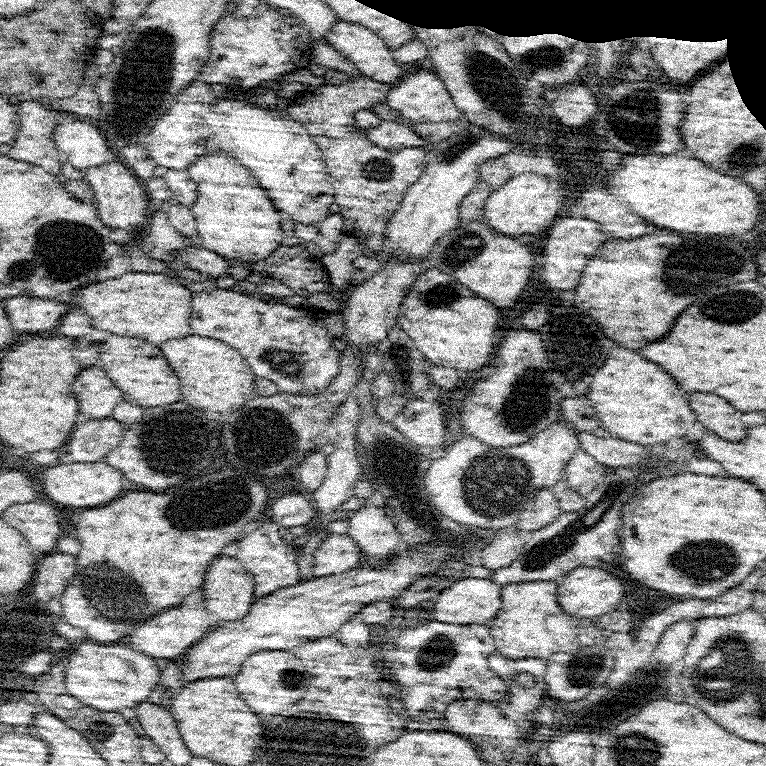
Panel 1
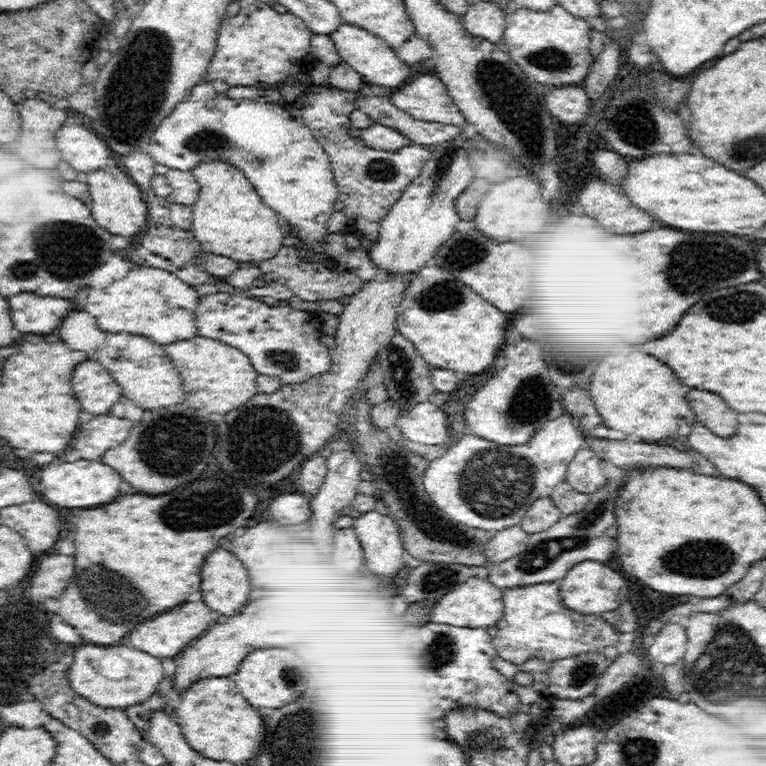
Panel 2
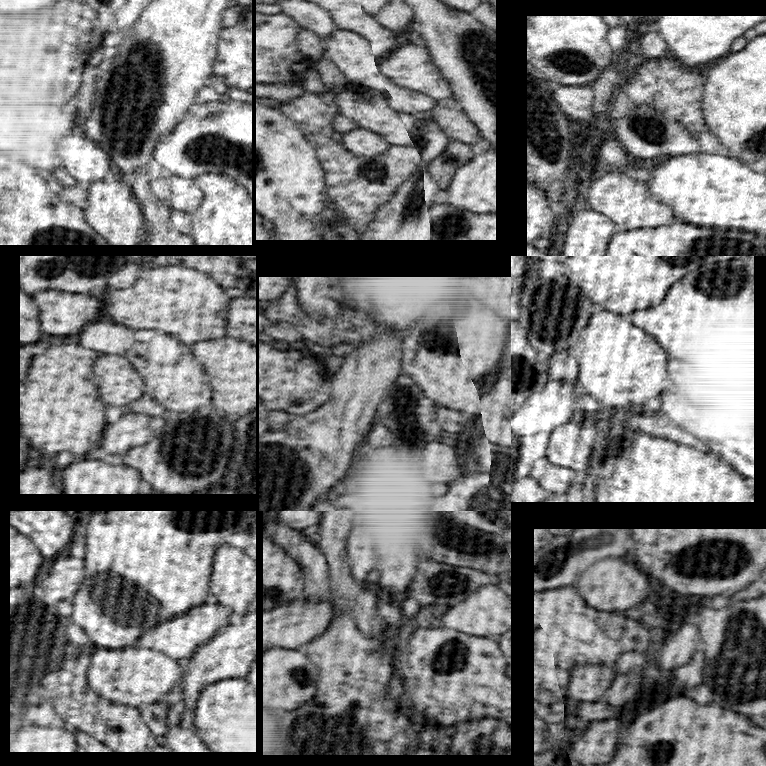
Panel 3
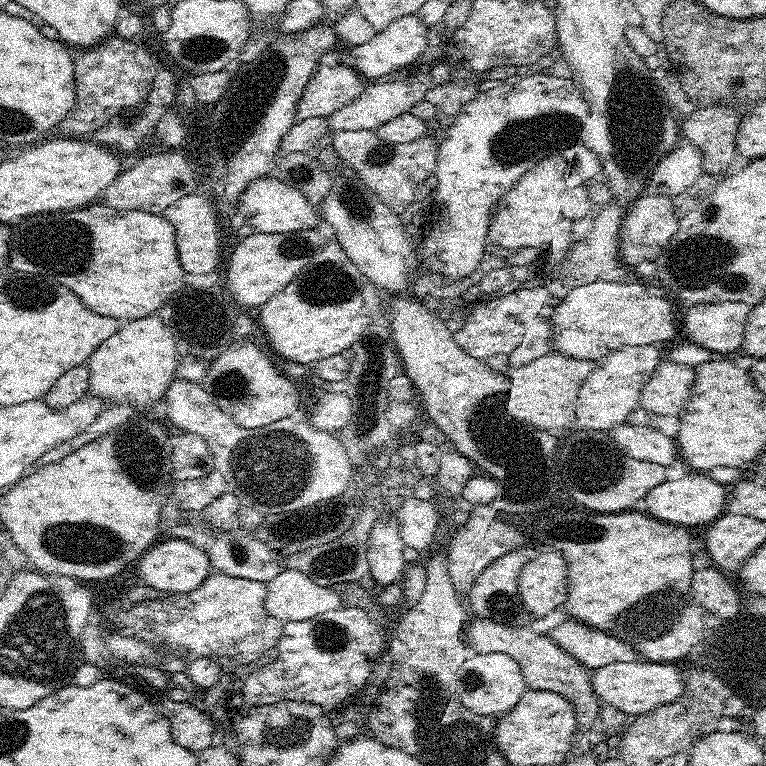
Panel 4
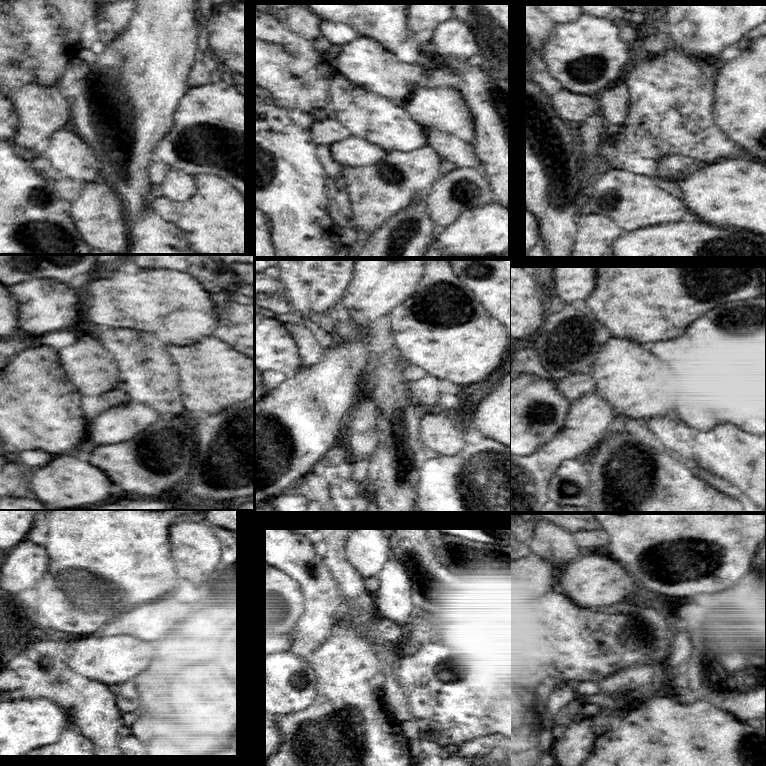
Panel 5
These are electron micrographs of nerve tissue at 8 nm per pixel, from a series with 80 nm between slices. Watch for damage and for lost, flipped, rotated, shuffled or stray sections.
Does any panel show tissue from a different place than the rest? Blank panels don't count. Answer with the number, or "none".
none

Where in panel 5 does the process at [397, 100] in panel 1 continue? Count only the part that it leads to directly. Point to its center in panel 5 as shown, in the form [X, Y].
[443, 108]

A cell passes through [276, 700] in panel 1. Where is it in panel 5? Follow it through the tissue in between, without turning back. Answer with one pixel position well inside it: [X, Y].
[279, 684]

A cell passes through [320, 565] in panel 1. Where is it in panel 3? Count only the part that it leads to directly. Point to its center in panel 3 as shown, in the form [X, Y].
[362, 548]

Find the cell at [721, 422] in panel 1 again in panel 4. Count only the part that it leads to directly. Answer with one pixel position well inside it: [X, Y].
[71, 385]

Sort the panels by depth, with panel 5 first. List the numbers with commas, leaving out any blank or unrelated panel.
5, 4, 3, 2, 1

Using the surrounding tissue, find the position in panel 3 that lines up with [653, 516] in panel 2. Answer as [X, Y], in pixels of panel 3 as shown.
[636, 490]

